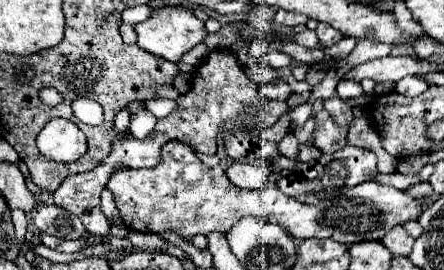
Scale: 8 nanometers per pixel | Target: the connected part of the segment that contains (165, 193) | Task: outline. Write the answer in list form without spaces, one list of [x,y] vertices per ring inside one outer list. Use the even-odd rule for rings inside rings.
[[[169,141],[165,147],[161,147],[161,163],[157,167],[117,171],[109,179],[107,189],[113,193],[121,219],[129,229],[139,233],[163,233],[171,229],[187,241],[199,233],[227,233],[241,217],[247,215],[257,215],[269,223],[275,223],[297,239],[329,237],[347,245],[381,241],[381,235],[385,235],[389,227],[417,221],[425,205],[425,199],[415,199],[405,191],[391,185],[379,185],[377,181],[367,181],[349,189],[343,199],[305,205],[281,195],[275,183],[275,171],[269,173],[269,183],[265,189],[239,189],[227,179],[221,167],[205,167],[193,149],[181,141]]]

